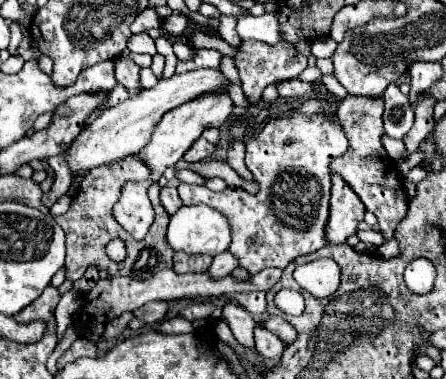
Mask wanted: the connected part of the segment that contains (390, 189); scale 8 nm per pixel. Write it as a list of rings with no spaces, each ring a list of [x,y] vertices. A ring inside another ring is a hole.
[[[349,94],[343,102],[339,102],[339,118],[343,120],[343,128],[349,140],[349,150],[331,164],[331,172],[337,172],[345,178],[345,182],[357,192],[365,208],[377,216],[385,240],[391,240],[399,222],[407,216],[407,210],[405,210],[405,190],[401,186],[401,176],[381,144],[381,136],[385,134],[381,114],[383,114],[383,100],[377,98],[375,100],[357,98]]]

